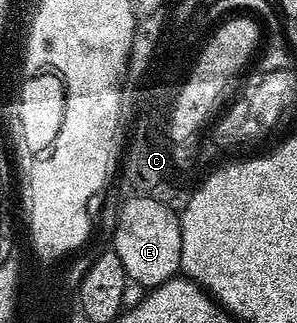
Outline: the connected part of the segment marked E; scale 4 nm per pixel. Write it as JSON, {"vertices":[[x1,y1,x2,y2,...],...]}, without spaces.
{"vertices":[[133,200,133,204,125,207,125,216,121,216,121,228,117,231,117,242,111,246,116,252,119,262,123,262,123,270,130,281,142,284,142,289,158,288,163,282,174,279,181,272,179,266,179,237,177,236,177,220,173,220,170,212,165,212,161,204,149,204,149,200]]}

